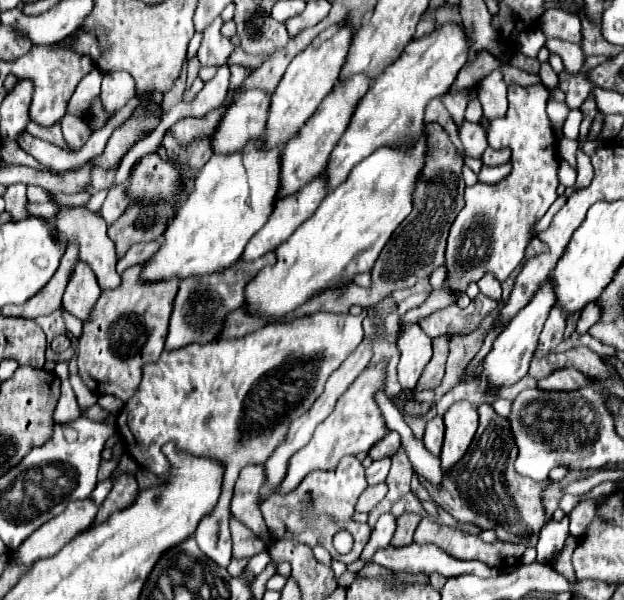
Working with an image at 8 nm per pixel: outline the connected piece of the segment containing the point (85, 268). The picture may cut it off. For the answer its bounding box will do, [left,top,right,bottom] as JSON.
[64,260,100,320]

